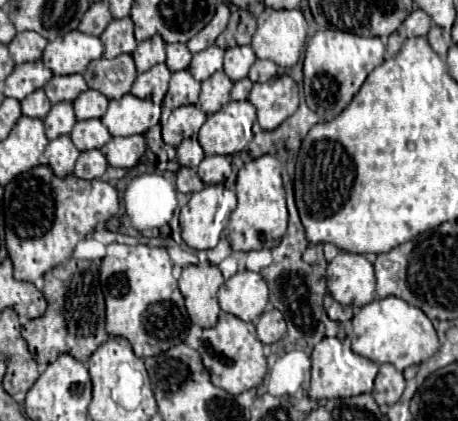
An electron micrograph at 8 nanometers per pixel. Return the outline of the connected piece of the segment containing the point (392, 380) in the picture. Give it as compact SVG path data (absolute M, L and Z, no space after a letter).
M381 364L379 374L375 378L375 388L373 388L373 398L377 404L395 404L405 390L405 378L403 374L393 368L393 364Z

